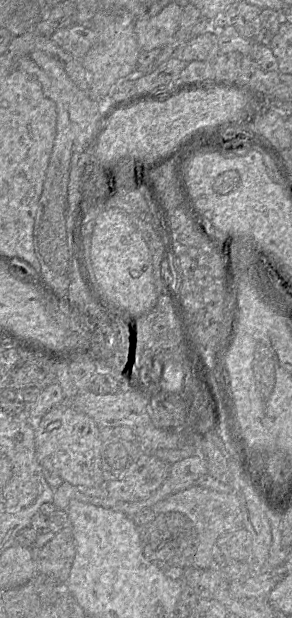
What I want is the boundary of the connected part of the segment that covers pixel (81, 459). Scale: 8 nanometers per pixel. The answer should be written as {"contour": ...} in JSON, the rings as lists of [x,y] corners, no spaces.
{"contour":[[[68,405],[53,407],[35,422],[35,452],[39,464],[74,486],[104,487],[102,444],[100,428],[93,419]]]}

